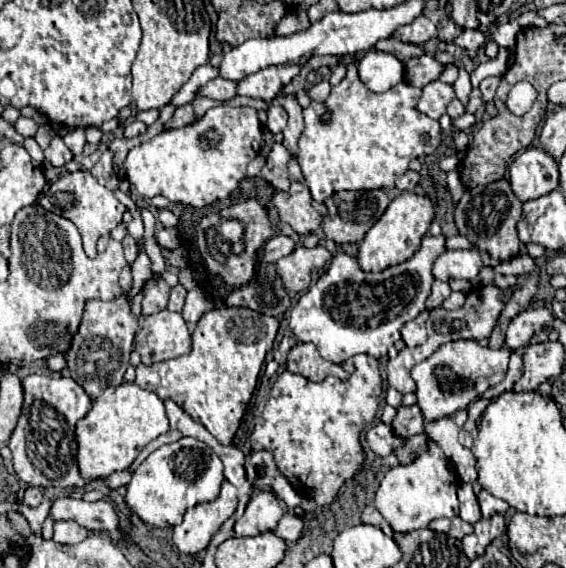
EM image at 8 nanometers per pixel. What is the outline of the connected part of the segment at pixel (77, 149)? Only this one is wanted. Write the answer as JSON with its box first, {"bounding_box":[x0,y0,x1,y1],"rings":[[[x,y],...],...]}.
{"bounding_box":[63,128,86,155],"rings":[[[73,128],[63,137],[63,140],[74,155],[80,155],[86,144],[85,129]]]}

